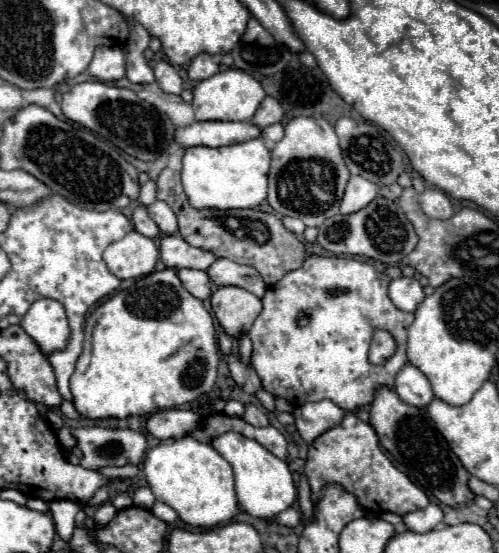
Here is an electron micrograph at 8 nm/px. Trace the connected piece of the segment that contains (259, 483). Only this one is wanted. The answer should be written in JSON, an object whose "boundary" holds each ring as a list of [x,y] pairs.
{"boundary":[[[226,432],[224,436],[218,436],[216,440],[212,440],[212,446],[234,468],[238,502],[248,514],[258,516],[258,518],[274,518],[276,514],[284,512],[286,508],[290,508],[296,502],[296,486],[294,486],[288,464],[276,458],[264,446],[256,444],[256,440],[244,438],[238,432]]]}

